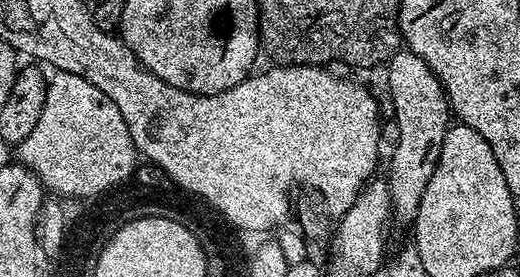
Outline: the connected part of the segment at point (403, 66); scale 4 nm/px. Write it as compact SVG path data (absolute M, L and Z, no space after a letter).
M398 50L390 58L387 71L389 96L397 115L397 145L393 148L387 175L392 219L409 226L417 217L419 202L423 202L423 190L427 190L427 182L431 182L431 174L435 174L439 150L443 150L443 138L451 124L451 109L445 87L419 54Z

